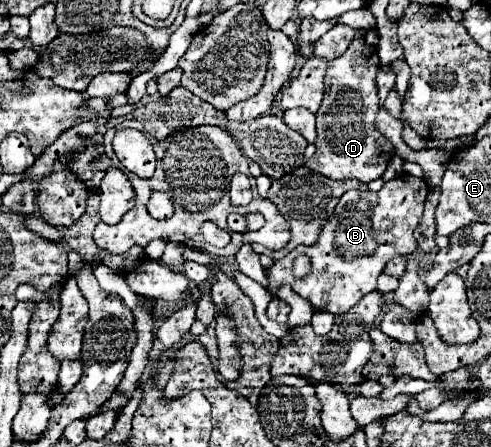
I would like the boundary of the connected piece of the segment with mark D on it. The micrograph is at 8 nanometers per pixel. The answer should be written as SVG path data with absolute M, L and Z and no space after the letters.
M363 32L353 38L351 48L343 56L327 64L325 96L317 112L317 152L305 160L309 170L333 180L355 178L365 184L383 176L389 160L395 156L395 148L375 128L377 112L381 108L375 80L379 66L377 48L365 42Z

